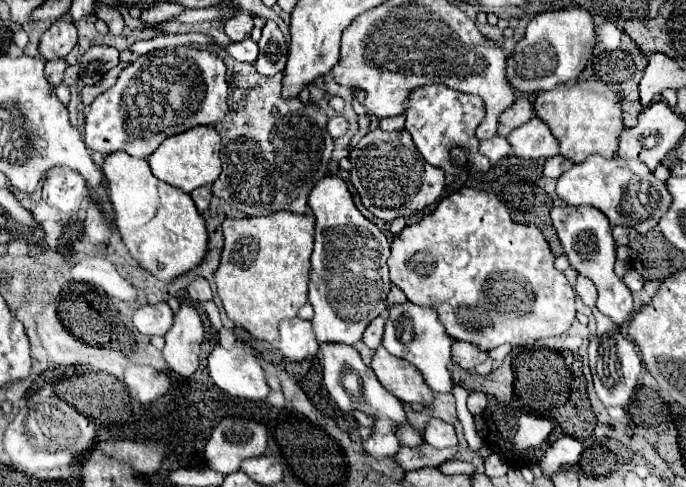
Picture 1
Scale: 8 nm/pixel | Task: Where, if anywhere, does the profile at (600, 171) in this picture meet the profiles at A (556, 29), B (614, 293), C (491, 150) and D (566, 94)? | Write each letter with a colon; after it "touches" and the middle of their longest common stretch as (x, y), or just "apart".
A: apart
B: touches (593, 207)
C: apart
D: touches (595, 153)

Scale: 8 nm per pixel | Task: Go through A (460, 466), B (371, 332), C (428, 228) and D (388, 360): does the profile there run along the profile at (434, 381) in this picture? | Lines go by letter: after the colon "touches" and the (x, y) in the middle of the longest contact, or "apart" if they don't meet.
A: apart
B: touches (384, 330)
C: touches (436, 317)
D: touches (410, 364)

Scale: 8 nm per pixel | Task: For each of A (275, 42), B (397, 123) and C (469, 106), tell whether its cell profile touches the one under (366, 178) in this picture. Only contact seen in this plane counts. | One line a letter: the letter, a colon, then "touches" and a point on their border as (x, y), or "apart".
A: apart
B: touches (390, 130)
C: touches (421, 154)

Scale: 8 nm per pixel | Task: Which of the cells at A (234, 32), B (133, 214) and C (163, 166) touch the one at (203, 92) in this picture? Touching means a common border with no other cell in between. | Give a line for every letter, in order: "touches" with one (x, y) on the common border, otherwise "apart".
A: apart
B: touches (128, 154)
C: touches (179, 133)

